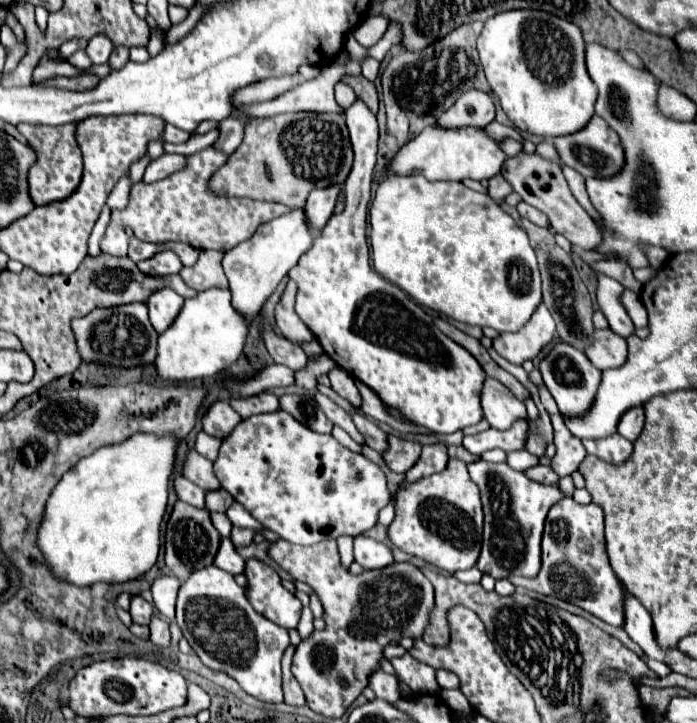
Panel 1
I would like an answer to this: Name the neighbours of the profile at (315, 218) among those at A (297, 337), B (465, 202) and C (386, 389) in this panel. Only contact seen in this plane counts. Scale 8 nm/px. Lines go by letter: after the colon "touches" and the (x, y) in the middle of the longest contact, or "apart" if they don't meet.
A: apart
B: apart
C: touches (326, 223)

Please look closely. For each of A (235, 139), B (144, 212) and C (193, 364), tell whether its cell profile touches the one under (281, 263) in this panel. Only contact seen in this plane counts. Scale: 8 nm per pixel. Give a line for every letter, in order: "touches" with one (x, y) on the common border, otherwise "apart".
A: apart
B: touches (256, 230)
C: touches (234, 307)

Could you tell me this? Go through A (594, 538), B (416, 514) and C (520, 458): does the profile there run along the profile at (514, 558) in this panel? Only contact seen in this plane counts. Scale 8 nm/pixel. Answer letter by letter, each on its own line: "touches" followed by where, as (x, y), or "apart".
A: touches (541, 545)
B: touches (482, 511)
C: touches (512, 467)

